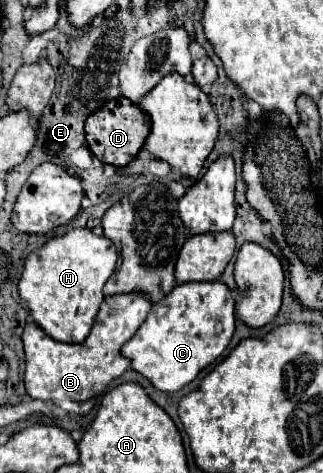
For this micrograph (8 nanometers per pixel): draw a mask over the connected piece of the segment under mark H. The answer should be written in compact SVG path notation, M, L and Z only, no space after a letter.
M70 229L62 237L52 237L34 251L24 265L18 293L28 301L34 321L56 341L82 343L94 325L100 303L104 301L104 285L116 269L116 245L96 235L92 229Z

